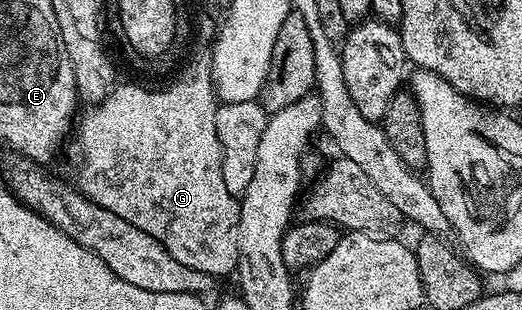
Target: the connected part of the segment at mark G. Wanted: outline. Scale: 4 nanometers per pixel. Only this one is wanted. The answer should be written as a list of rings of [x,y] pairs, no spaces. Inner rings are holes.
[[[207,65],[195,68],[188,76],[183,77],[174,87],[154,90],[146,94],[143,90],[125,89],[120,93],[113,94],[111,97],[101,100],[98,104],[92,104],[87,107],[88,111],[84,115],[79,115],[78,121],[74,126],[74,138],[76,134],[76,150],[80,153],[80,163],[76,166],[76,179],[74,185],[84,197],[88,198],[94,204],[114,212],[122,220],[130,220],[134,228],[142,228],[178,264],[186,268],[194,268],[198,272],[206,272],[214,276],[217,280],[223,279],[223,274],[232,274],[238,264],[238,220],[240,219],[240,203],[238,199],[226,189],[226,180],[222,180],[222,148],[218,144],[218,132],[214,128],[214,116],[218,105],[217,88],[213,85],[213,79]]]

